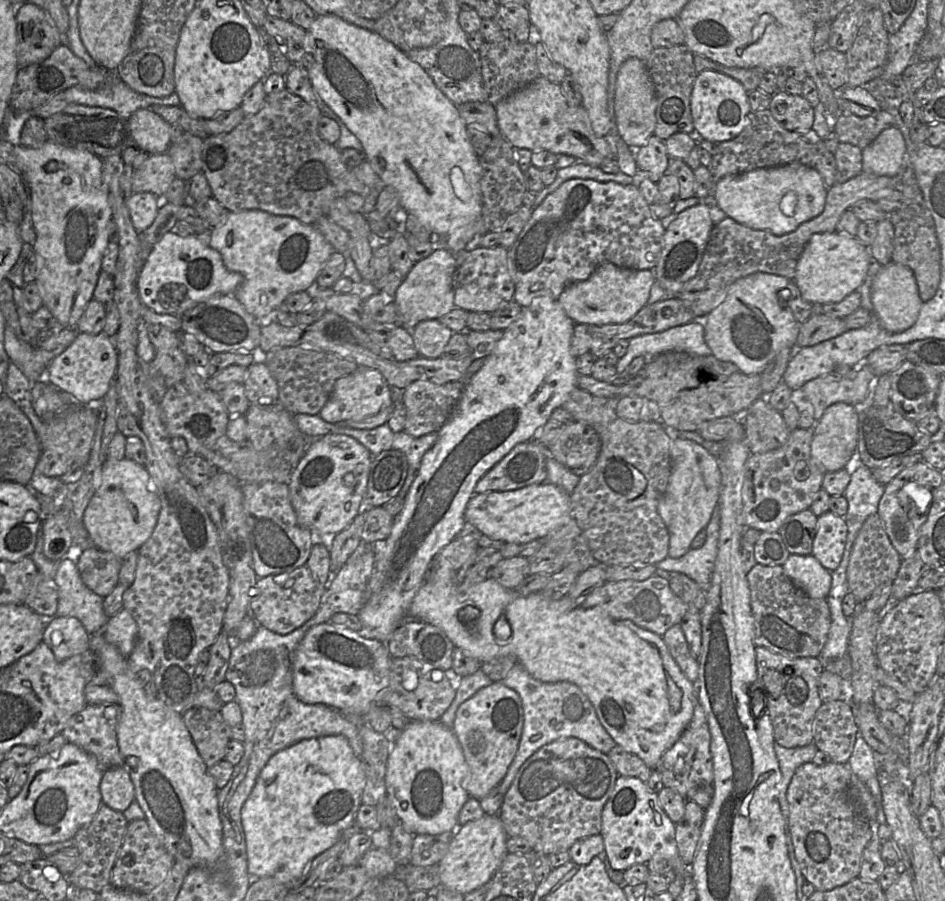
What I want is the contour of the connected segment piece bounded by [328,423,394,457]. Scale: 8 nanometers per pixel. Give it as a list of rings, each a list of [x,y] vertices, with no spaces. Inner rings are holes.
[[[387,423],[373,429],[356,429],[345,426],[344,428],[336,428],[334,433],[328,434],[343,434],[356,439],[369,450],[373,457],[382,451],[392,449],[394,439],[394,432]]]

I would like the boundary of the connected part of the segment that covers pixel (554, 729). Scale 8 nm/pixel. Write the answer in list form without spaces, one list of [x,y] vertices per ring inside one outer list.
[[[519,663],[511,668],[501,682],[520,696],[524,724],[516,755],[505,777],[498,785],[500,794],[506,793],[522,764],[542,746],[551,742],[575,737],[604,754],[608,754],[616,745],[614,739],[601,724],[591,701],[577,685],[567,681],[542,682],[532,677]]]

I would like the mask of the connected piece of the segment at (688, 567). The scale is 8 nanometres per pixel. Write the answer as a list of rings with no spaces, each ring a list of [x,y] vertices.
[[[716,506],[705,528],[706,541],[699,549],[690,549],[680,558],[667,556],[656,566],[665,571],[677,571],[694,580],[707,593],[711,587],[715,562],[718,555],[720,511]]]

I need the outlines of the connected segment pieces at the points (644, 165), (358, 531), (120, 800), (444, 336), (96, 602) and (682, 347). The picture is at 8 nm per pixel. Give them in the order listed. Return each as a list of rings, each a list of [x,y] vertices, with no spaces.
[[[655,135],[650,136],[648,143],[645,146],[641,146],[636,153],[638,170],[632,177],[632,184],[638,187],[645,177],[657,183],[666,173],[668,161],[669,156],[664,141]]]
[[[359,513],[347,528],[334,536],[330,550],[330,570],[332,573],[330,578],[348,561],[360,545],[363,523],[364,517]]]
[[[123,766],[104,770],[100,791],[102,802],[116,811],[125,811],[135,799],[134,784]]]
[[[427,319],[415,325],[412,337],[419,356],[436,359],[441,357],[453,333],[439,319]]]
[[[63,559],[54,578],[58,586],[58,607],[53,617],[75,617],[91,636],[102,631],[109,618],[103,610],[104,598],[91,591],[82,581],[74,559]]]
[[[694,320],[685,325],[669,328],[662,332],[643,334],[629,339],[629,345],[626,354],[622,358],[618,359],[618,363],[615,366],[617,375],[623,374],[632,360],[636,357],[645,357],[647,363],[648,359],[652,359],[653,357],[668,351],[687,352],[689,354],[695,354],[704,357],[712,355],[712,351],[704,339],[704,326],[701,322]]]

